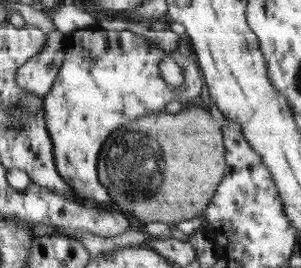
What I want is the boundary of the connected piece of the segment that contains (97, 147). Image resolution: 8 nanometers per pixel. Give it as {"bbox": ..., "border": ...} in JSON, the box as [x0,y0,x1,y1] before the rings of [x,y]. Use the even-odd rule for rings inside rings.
{"bbox":[45,27,203,207],"border":[[[96,27],[77,30],[66,39],[67,55],[61,66],[55,85],[45,97],[47,109],[47,129],[55,145],[55,164],[62,179],[74,190],[79,198],[92,199],[103,207],[113,207],[113,201],[107,187],[104,187],[99,178],[99,154],[103,146],[110,139],[113,132],[119,128],[129,128],[133,121],[147,114],[164,113],[167,103],[180,101],[185,106],[199,102],[203,91],[203,77],[198,62],[182,56],[176,50],[167,54],[167,51],[155,47],[149,38],[128,30],[111,31]],[[173,56],[185,71],[185,86],[175,90],[161,73],[161,62]]]}

